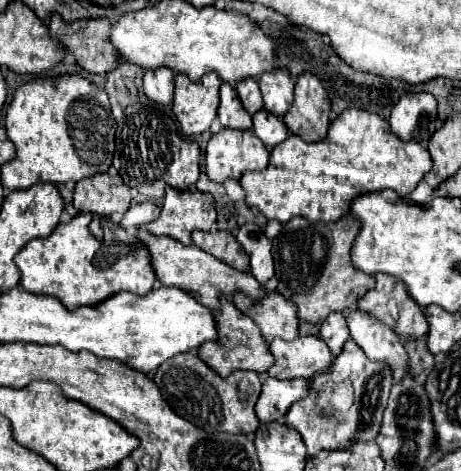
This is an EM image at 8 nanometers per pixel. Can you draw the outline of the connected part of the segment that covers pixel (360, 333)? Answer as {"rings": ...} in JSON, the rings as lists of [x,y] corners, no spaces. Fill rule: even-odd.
{"rings":[[[353,309],[353,313],[347,317],[347,323],[351,339],[365,351],[367,357],[389,365],[393,381],[403,381],[405,375],[409,375],[409,355],[389,327],[357,309]]]}

